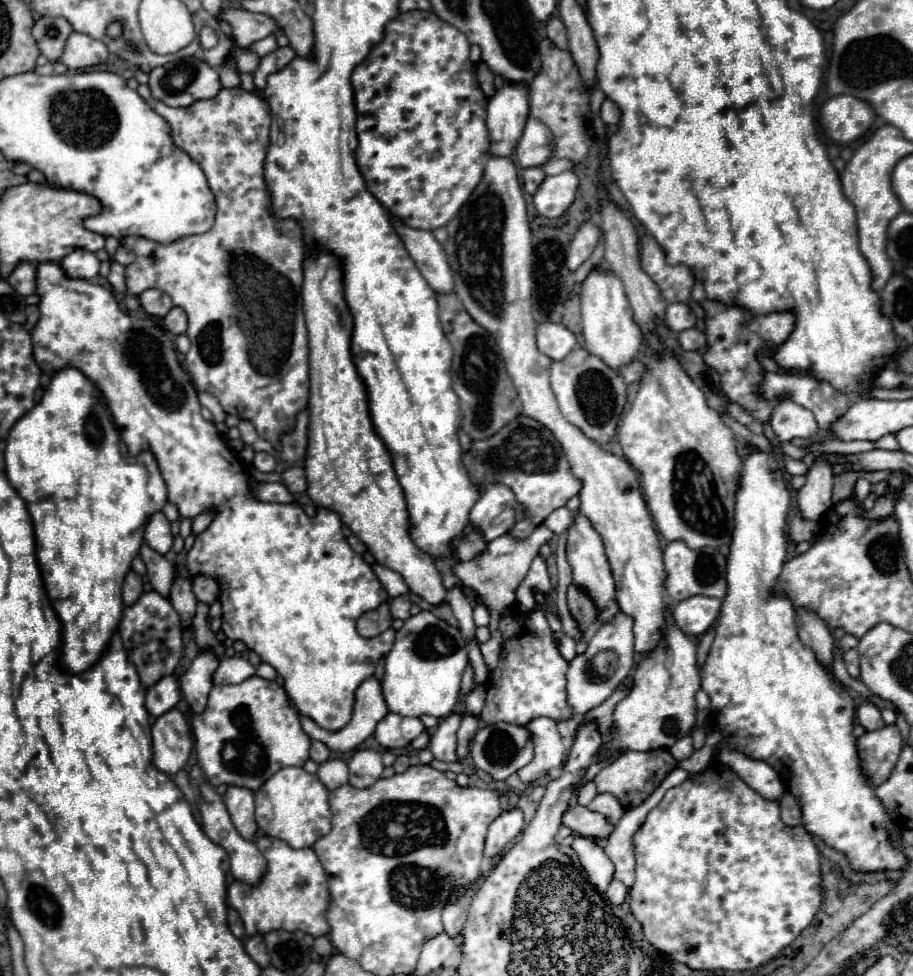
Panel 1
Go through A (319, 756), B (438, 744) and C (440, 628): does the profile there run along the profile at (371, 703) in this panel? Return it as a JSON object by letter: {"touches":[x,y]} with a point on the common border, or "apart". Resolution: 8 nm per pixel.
{"A":{"touches":[322,743]},"B":"apart","C":{"touches":[383,697]}}

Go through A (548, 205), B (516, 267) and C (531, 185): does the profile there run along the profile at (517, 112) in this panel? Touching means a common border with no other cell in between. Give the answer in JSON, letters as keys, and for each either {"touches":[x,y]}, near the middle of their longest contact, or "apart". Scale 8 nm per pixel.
{"A":"apart","B":{"touches":[500,156]},"C":"apart"}

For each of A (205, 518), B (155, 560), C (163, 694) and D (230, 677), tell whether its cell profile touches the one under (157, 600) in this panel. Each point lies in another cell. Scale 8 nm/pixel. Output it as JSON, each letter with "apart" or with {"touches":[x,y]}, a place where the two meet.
{"A":"apart","B":{"touches":[161,593]},"C":{"touches":[159,679]},"D":"apart"}

